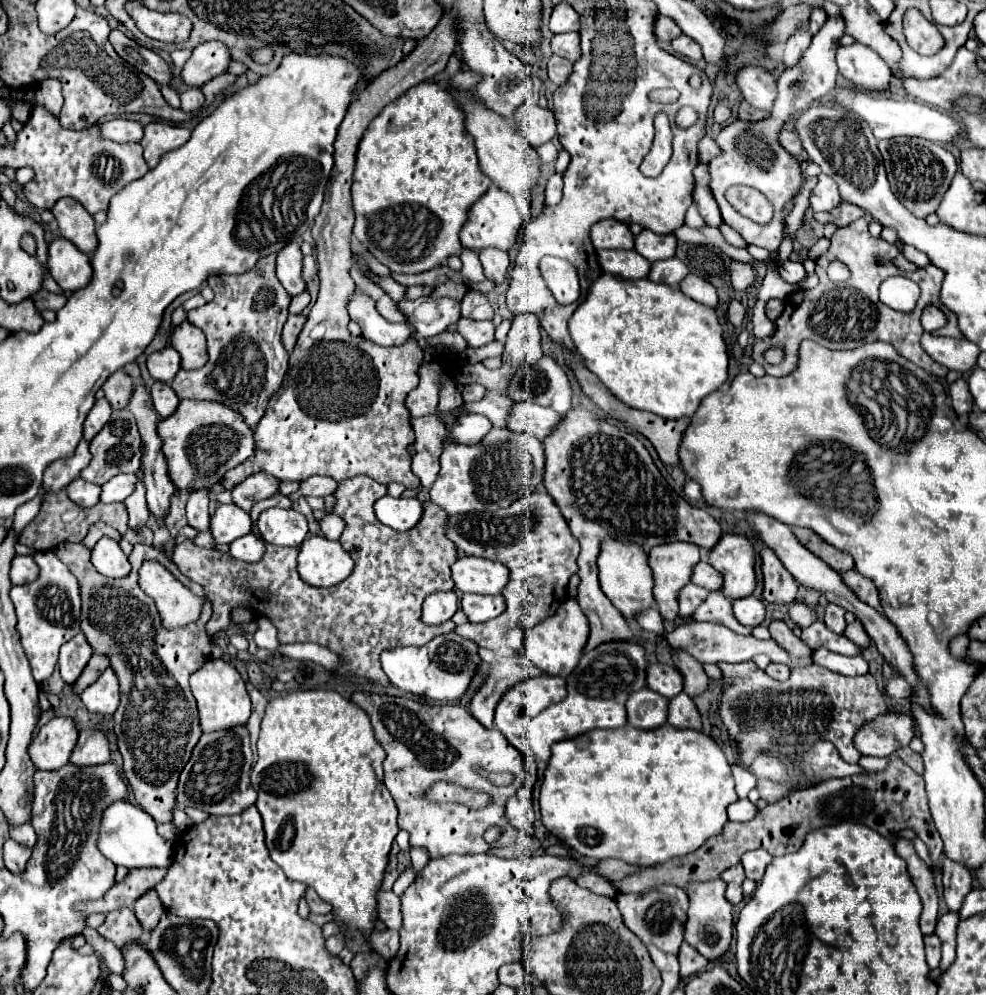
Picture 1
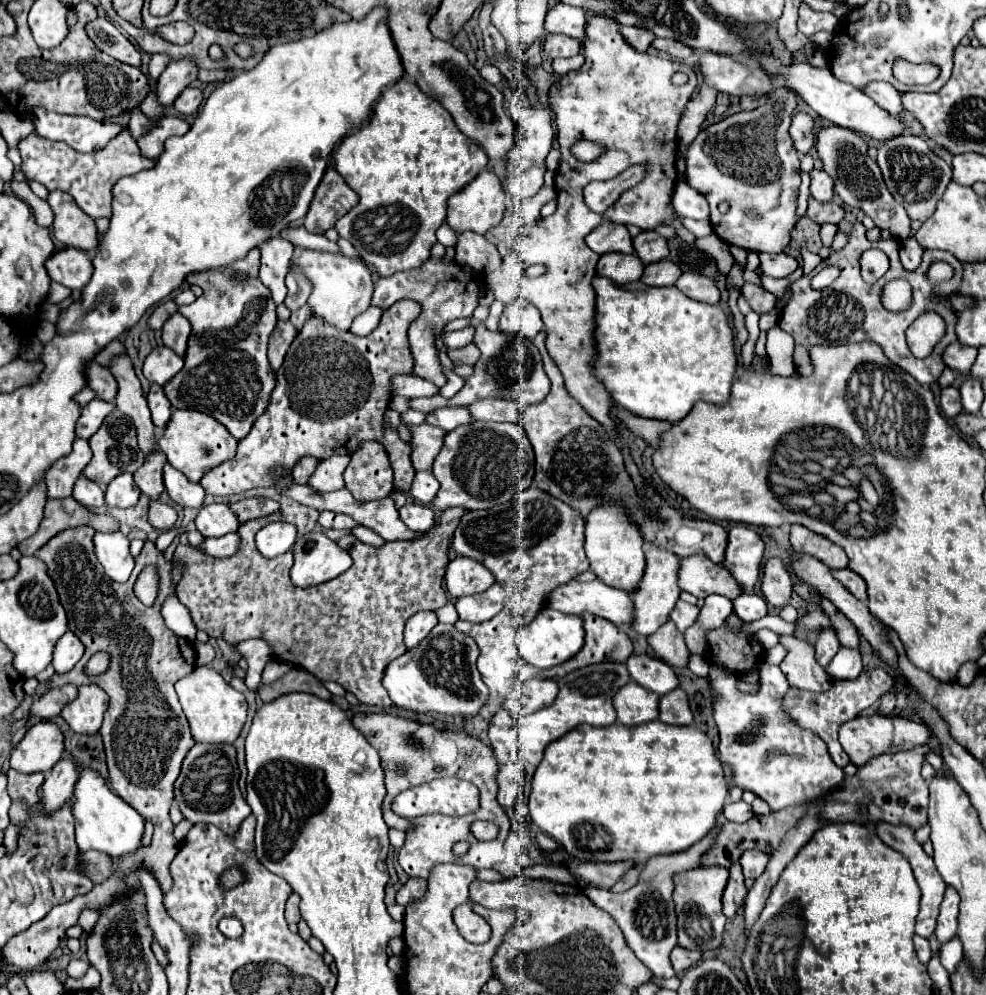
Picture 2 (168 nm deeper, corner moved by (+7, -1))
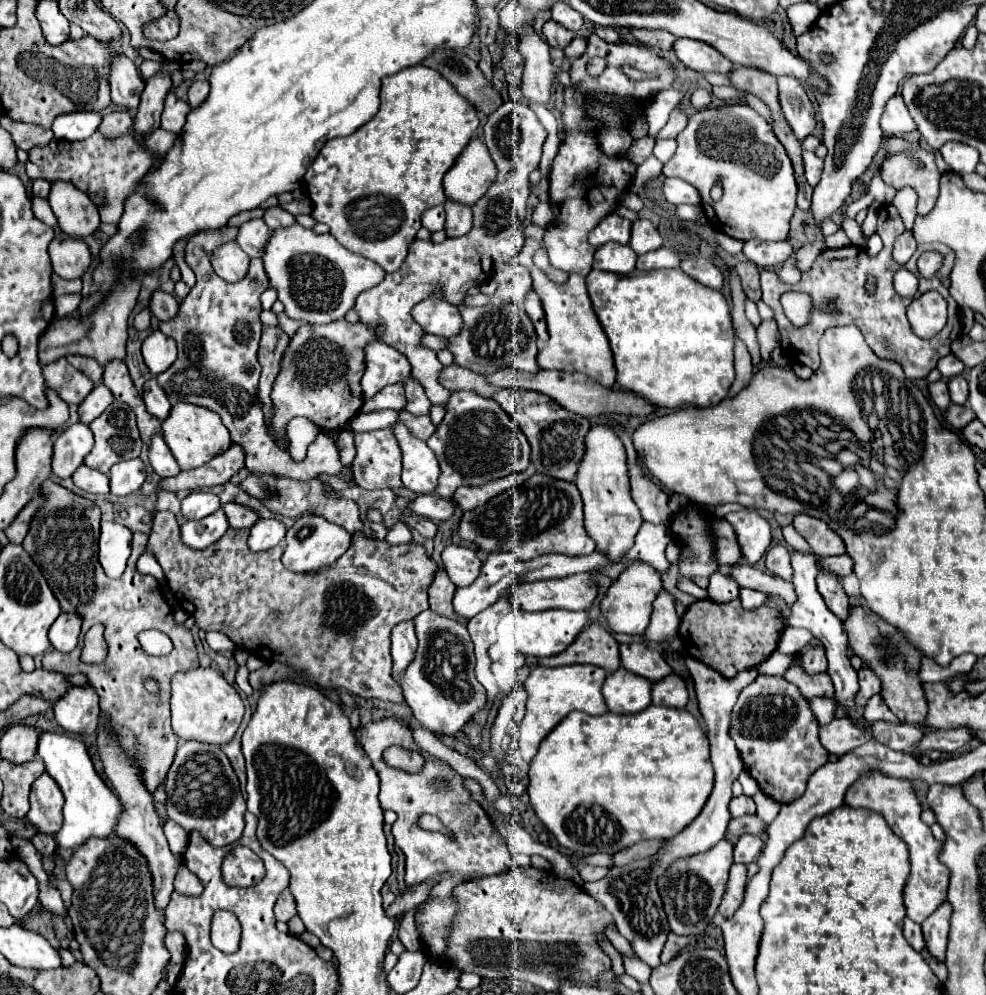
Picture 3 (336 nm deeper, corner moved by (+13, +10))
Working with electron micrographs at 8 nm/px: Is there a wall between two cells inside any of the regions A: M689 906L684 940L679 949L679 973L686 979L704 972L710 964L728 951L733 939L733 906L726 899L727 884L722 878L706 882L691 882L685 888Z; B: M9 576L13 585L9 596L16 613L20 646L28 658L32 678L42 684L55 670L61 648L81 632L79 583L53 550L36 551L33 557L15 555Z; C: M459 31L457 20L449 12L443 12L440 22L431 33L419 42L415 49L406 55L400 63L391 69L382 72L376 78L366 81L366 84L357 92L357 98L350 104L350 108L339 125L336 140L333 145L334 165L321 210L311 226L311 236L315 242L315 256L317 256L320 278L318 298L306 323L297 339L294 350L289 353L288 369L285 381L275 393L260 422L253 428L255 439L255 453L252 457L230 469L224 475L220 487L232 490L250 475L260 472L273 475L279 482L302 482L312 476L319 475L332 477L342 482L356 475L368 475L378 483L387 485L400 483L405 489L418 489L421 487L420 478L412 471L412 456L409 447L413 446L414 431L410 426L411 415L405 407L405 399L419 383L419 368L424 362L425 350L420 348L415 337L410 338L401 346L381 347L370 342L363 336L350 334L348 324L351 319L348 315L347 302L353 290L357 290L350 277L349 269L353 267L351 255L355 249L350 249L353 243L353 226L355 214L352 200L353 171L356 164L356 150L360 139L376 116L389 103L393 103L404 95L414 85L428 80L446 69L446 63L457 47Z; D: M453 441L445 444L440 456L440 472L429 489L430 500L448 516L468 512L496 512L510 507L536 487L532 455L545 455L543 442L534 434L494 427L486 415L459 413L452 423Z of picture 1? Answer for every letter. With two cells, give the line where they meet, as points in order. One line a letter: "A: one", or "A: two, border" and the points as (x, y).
A: two, border (684, 940), (697, 950), (710, 963)
B: two, border (33, 557), (33, 561), (38, 567), (37, 576), (32, 582), (15, 584), (13, 586)
C: one
D: two, border (492, 425), (478, 442), (465, 444), (456, 440), (453, 441)

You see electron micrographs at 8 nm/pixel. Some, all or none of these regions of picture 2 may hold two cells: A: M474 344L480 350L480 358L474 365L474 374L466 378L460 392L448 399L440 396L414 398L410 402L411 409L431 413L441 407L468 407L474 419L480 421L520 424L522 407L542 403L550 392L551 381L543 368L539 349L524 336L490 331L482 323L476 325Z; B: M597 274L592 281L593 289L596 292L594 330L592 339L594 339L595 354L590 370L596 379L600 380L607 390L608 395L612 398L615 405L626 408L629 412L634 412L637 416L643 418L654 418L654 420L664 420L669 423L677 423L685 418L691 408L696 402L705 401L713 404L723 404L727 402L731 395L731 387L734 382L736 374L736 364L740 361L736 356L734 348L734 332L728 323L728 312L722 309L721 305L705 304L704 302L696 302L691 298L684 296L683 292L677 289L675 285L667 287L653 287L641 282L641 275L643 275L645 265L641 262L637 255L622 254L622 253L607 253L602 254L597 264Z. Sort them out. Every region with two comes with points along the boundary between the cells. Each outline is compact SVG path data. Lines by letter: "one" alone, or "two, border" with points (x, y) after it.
A: two, border (467, 406), (478, 399), (484, 398), (514, 399), (522, 406)
B: two, border (597, 275), (605, 275), (619, 284), (627, 284), (639, 280)

